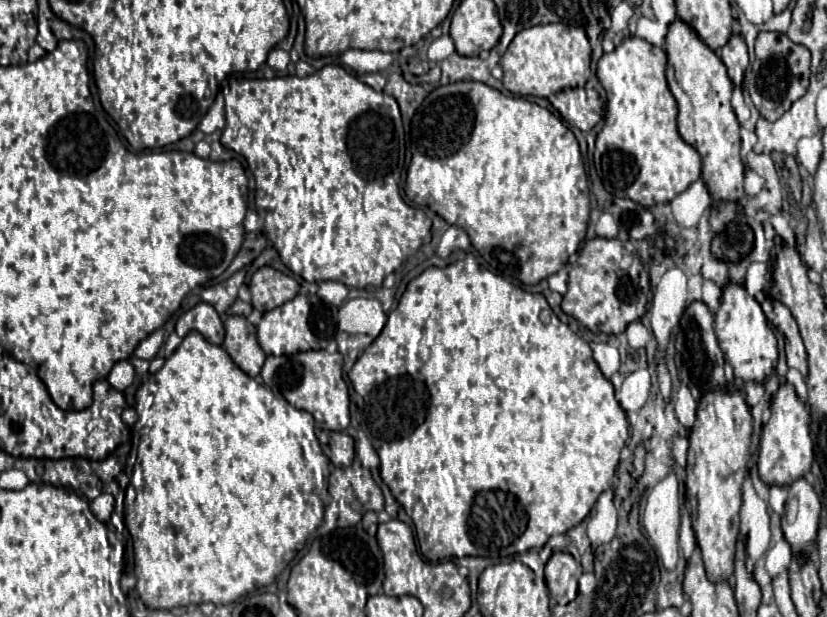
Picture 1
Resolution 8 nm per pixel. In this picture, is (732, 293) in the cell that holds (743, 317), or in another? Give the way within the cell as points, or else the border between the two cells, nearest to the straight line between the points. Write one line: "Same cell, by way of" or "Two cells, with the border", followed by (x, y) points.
Same cell, by way of (741, 303)

